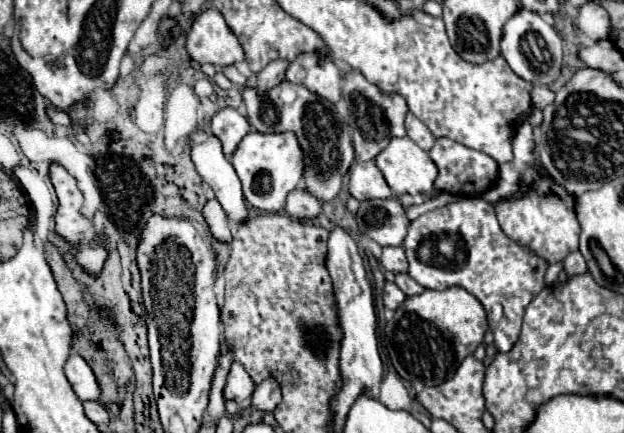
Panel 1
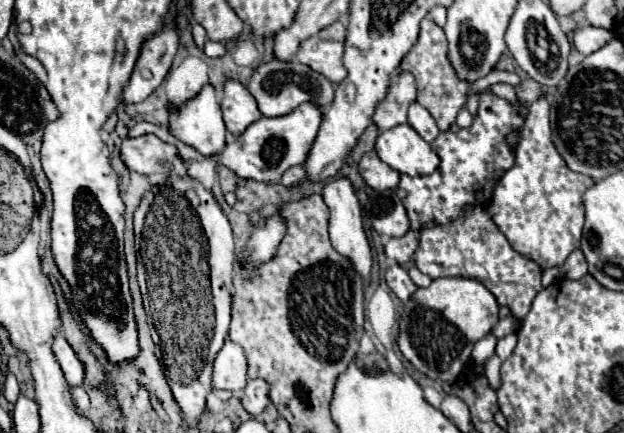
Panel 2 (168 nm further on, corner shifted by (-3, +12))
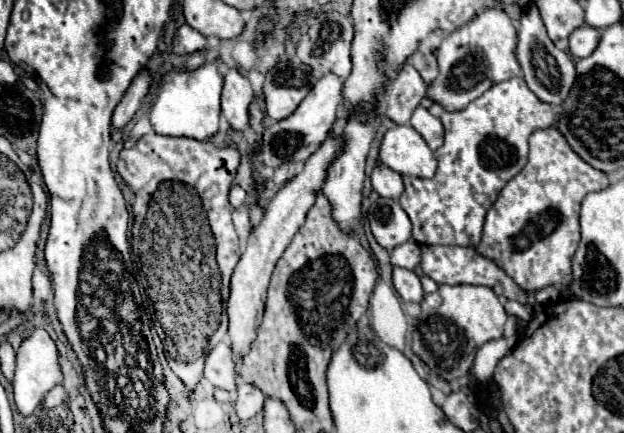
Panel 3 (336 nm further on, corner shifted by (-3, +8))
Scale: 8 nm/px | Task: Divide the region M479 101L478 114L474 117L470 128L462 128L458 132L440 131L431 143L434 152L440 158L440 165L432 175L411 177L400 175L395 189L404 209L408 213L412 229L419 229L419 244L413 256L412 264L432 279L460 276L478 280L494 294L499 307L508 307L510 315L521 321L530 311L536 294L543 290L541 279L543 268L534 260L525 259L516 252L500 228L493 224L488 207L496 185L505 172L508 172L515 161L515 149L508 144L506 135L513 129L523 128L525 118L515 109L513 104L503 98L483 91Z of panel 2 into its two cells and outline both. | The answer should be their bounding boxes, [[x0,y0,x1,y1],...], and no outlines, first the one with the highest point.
[[395,91,525,229],[412,204,543,321]]

